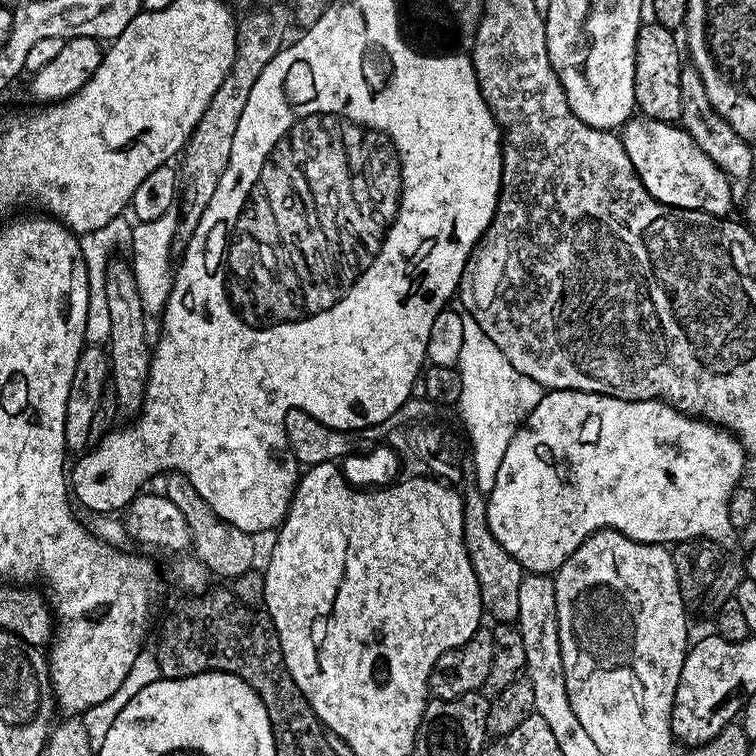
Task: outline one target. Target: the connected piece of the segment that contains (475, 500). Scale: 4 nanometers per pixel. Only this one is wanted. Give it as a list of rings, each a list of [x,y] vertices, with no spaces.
[[[475,486],[469,488],[464,496],[464,544],[468,548],[470,562],[478,578],[484,611],[489,617],[493,616],[496,622],[519,621],[518,592],[526,573],[513,556],[502,550],[498,538],[494,538],[488,525],[488,502],[485,493]]]

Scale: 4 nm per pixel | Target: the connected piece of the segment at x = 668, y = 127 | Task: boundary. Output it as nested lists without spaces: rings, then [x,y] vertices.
[[[640,114],[618,132],[622,146],[646,190],[655,200],[670,207],[702,211],[708,215],[727,217],[732,208],[733,181],[690,138],[683,126],[649,120]]]

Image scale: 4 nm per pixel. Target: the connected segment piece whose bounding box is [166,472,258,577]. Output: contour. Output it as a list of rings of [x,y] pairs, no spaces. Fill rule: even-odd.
[[[169,472],[166,480],[168,480],[166,489],[168,500],[174,502],[178,510],[182,510],[190,526],[191,551],[194,556],[206,565],[215,577],[246,575],[251,570],[252,564],[257,563],[258,547],[253,533],[238,530],[233,524],[227,524],[222,518],[218,518],[218,514],[214,514],[214,510],[210,510],[210,506],[206,504],[206,498],[202,498],[202,494],[194,490],[190,478],[186,478],[180,472]]]

